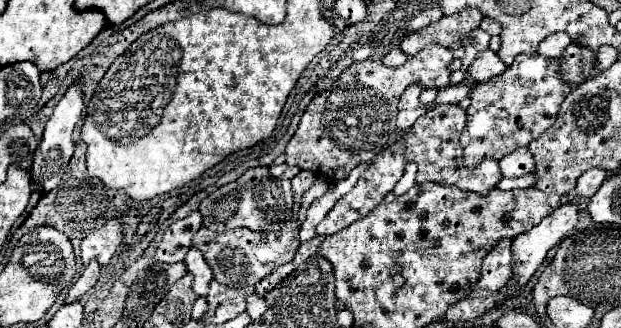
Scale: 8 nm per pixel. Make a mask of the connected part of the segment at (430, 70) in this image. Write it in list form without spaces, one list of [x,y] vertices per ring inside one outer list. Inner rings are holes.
[[[430,44],[412,58],[408,58],[406,64],[398,68],[388,68],[376,60],[364,60],[352,64],[338,76],[334,90],[318,92],[304,110],[298,130],[286,146],[284,152],[286,164],[306,168],[324,180],[346,178],[352,168],[356,168],[362,162],[370,162],[382,148],[390,144],[390,138],[394,138],[396,102],[402,90],[406,90],[406,86],[414,82],[420,82],[420,86],[424,88],[448,86],[452,74],[450,70],[452,60],[454,54],[448,46]],[[342,98],[348,100],[348,110],[342,110],[340,106]],[[380,98],[392,98],[392,100],[380,100]]]

